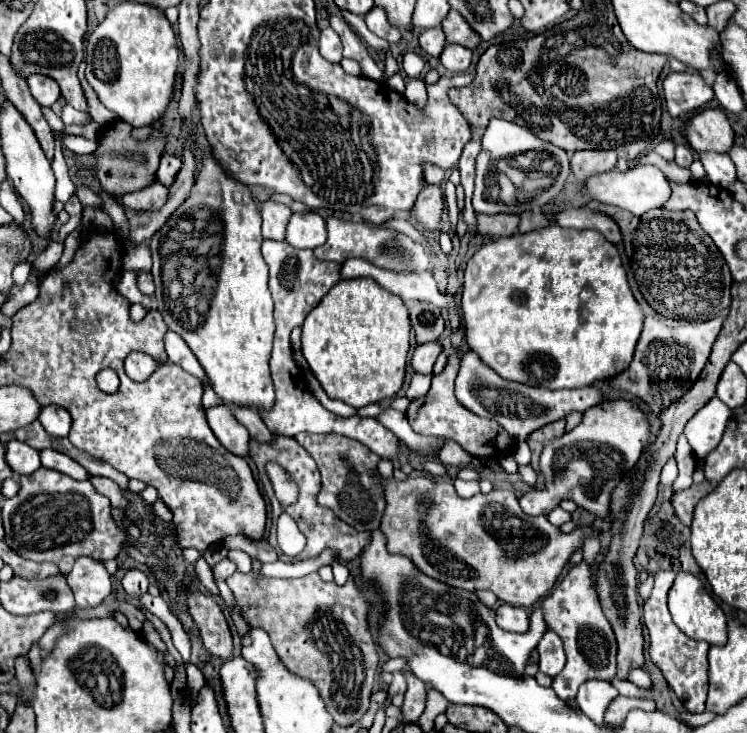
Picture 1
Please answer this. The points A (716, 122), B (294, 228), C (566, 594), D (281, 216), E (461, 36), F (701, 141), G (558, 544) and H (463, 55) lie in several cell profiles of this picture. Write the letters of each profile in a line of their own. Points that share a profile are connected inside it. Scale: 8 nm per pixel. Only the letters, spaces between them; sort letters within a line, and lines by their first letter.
A F
B
C
D
E
G
H

